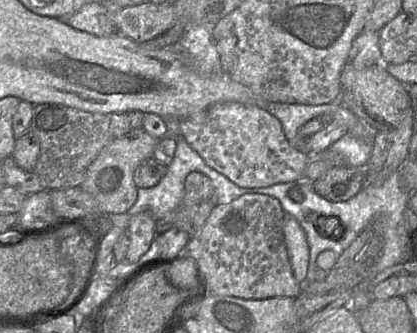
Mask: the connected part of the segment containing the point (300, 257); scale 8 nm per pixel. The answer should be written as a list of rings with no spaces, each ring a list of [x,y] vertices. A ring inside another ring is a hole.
[[[286,213],[282,230],[293,275],[301,284],[306,277],[309,262],[309,246],[306,234],[298,221]]]

